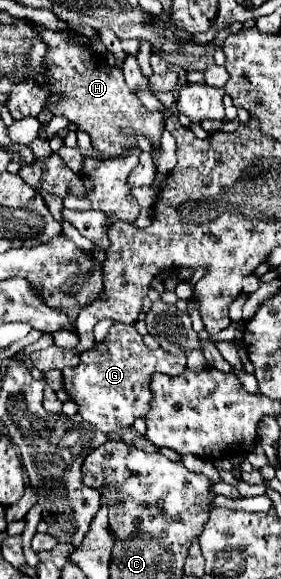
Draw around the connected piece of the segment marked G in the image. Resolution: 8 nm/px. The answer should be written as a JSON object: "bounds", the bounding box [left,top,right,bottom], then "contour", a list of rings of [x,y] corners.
{"bounds":[63,322,185,434],"contour":[[[115,322],[103,342],[97,342],[91,350],[81,354],[81,362],[75,368],[63,370],[63,388],[79,406],[83,420],[109,434],[117,428],[133,426],[137,418],[149,412],[149,382],[155,372],[177,376],[183,374],[185,368],[185,354],[173,356],[161,348],[149,350],[133,324]]]}

